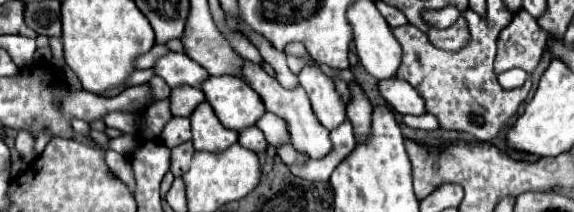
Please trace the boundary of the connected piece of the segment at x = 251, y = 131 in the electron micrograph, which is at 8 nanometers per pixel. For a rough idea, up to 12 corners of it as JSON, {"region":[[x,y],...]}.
{"region":[[257,127],[239,131],[239,145],[261,153],[267,149],[265,135]]}

